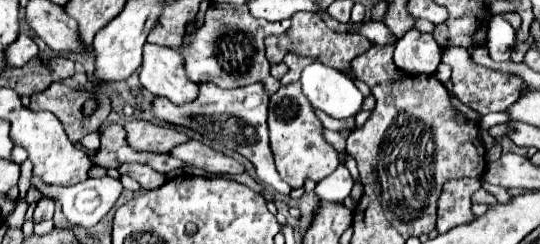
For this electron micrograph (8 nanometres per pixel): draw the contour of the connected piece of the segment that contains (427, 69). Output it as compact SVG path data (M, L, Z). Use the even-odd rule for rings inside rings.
M409 30L403 38L397 40L393 60L403 72L433 74L441 64L441 54L443 48L435 42L431 34Z

